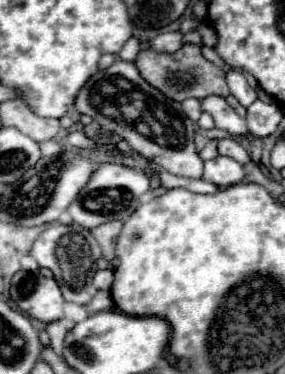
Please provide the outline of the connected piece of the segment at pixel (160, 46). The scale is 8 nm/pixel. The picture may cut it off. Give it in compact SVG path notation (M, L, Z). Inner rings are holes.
M167 32L167 34L159 34L155 38L151 38L147 42L147 46L151 50L157 52L165 52L165 54L175 54L181 48L181 34L179 32Z

